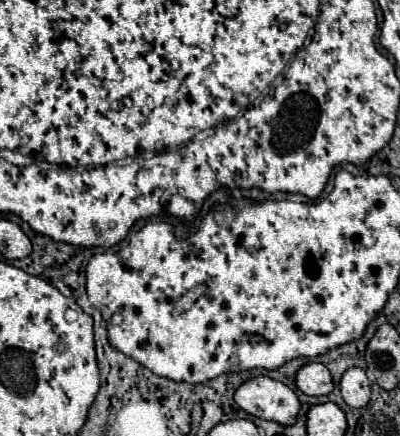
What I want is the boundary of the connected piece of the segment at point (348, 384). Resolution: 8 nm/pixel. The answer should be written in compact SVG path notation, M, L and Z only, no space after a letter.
M351 367L343 373L339 383L341 395L349 407L365 407L371 397L371 387L365 369Z

